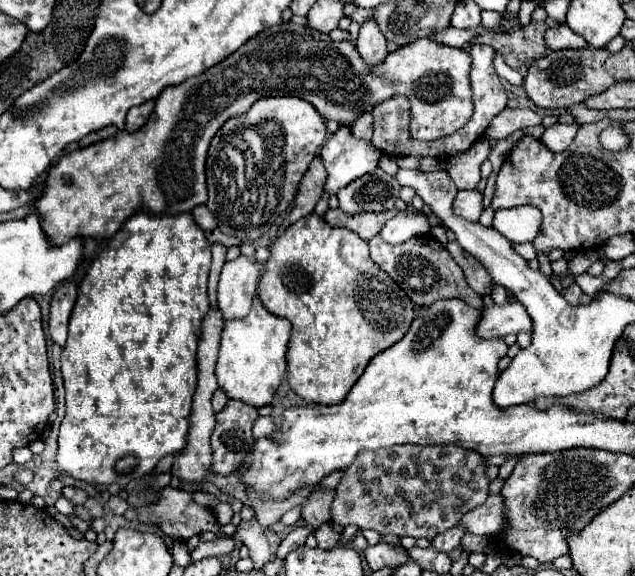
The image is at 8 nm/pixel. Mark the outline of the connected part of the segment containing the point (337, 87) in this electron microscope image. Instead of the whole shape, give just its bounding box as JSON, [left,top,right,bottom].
[34,23,472,245]

